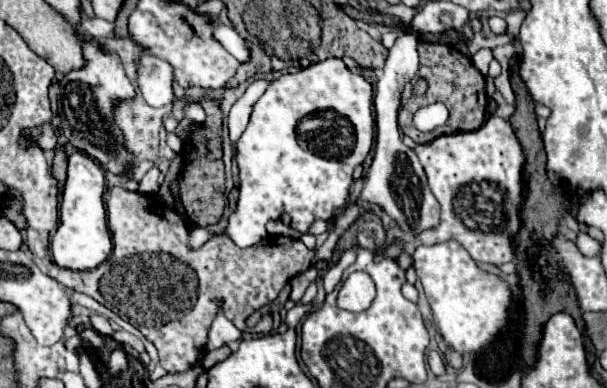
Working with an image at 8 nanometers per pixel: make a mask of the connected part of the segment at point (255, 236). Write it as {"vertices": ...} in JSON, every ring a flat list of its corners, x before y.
{"vertices":[[328,58,308,68,286,72,270,82,268,90,252,108,250,122,236,142,236,162,240,168,240,198,236,210,230,214,228,226,222,234,232,238,240,248,258,244,264,238,264,224,280,214,290,214,292,230,308,232,316,220,334,222,334,212,348,206,350,188,354,184,352,172,364,162,374,140,372,118,374,92,372,84,346,68,342,58]]}

